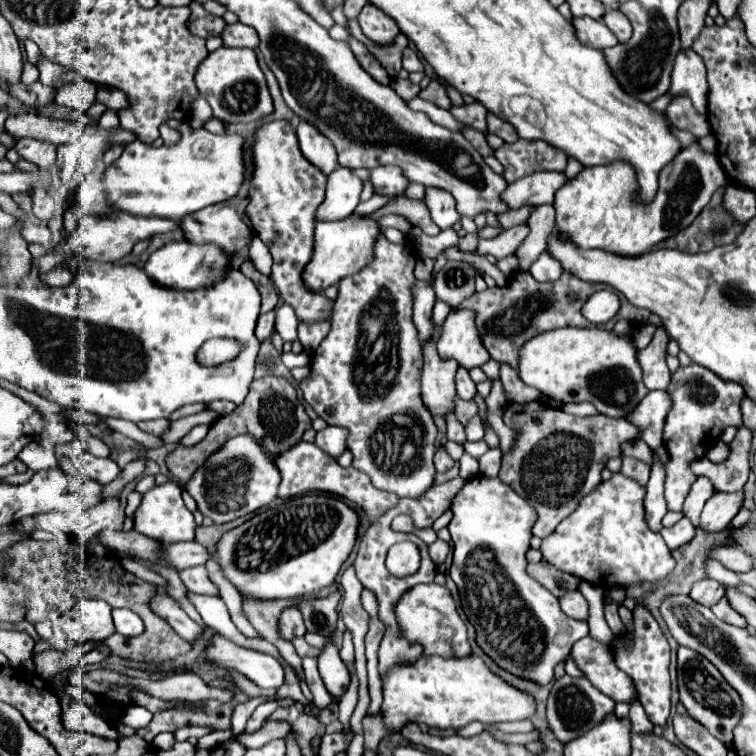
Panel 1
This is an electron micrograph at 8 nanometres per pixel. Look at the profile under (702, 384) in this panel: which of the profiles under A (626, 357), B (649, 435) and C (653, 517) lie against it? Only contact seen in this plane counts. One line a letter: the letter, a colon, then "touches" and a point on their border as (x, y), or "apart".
A: apart
B: touches (667, 416)
C: touches (664, 489)

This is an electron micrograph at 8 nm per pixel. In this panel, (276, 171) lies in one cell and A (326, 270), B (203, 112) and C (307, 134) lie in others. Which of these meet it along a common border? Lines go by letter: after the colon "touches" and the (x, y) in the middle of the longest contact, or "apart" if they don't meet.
A: touches (307, 263)
B: apart
C: touches (305, 156)

